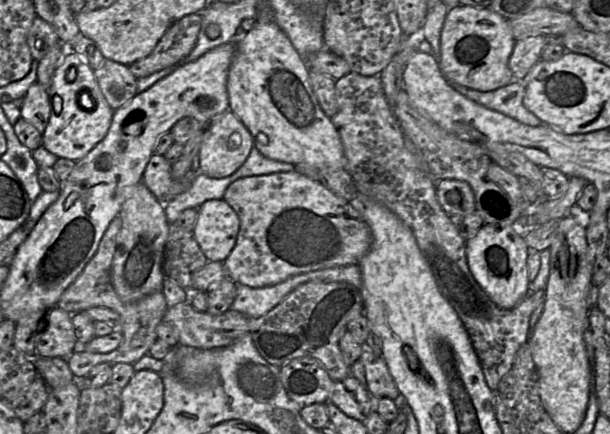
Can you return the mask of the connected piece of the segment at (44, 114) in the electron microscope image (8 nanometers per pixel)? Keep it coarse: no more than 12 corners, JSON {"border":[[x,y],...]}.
{"border":[[33,83],[21,117],[43,134],[50,116],[48,91]]}

